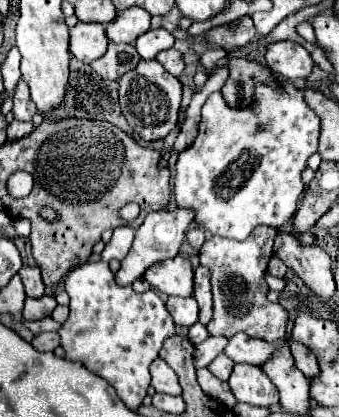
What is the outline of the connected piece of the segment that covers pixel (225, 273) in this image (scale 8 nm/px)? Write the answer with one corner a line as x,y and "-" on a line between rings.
260,225
248,239
234,241
212,235
204,241
200,249
200,263
210,267
212,271
212,293
214,293
214,317
208,323
210,335
232,337
238,331
244,331
250,337
278,341
286,339
286,321
288,313
278,303
268,303
266,293
268,285
264,281
264,273
268,267
268,259
272,257
276,229

